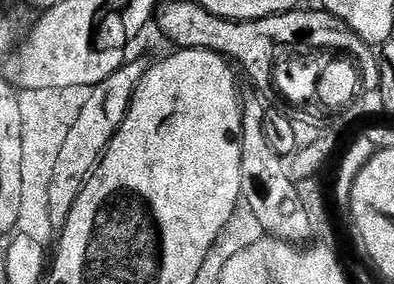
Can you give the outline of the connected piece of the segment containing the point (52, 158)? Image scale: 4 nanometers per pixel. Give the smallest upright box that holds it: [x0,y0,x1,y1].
[18,85,92,239]

